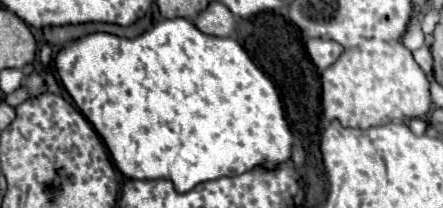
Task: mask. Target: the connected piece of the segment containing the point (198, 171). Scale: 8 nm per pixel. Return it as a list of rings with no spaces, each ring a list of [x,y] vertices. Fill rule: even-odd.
[[[186,18],[162,20],[152,30],[148,30],[148,32],[136,36],[136,38],[120,38],[120,36],[114,36],[114,34],[104,34],[104,32],[82,36],[80,40],[74,40],[72,44],[64,46],[54,56],[54,66],[56,66],[56,72],[58,72],[60,82],[64,84],[66,92],[72,96],[74,104],[78,106],[78,110],[86,116],[86,120],[100,134],[100,138],[104,140],[114,164],[118,166],[118,170],[126,178],[144,178],[144,180],[166,178],[166,180],[170,180],[174,184],[174,188],[178,192],[188,192],[200,182],[216,180],[216,178],[222,178],[222,176],[238,176],[238,174],[244,174],[244,172],[248,172],[248,170],[252,170],[254,166],[260,166],[260,164],[266,166],[266,168],[274,168],[276,164],[286,162],[290,158],[292,132],[288,128],[288,122],[284,120],[282,104],[280,104],[278,92],[272,86],[272,82],[256,68],[256,64],[248,58],[248,54],[244,52],[244,48],[236,40],[202,34]]]

